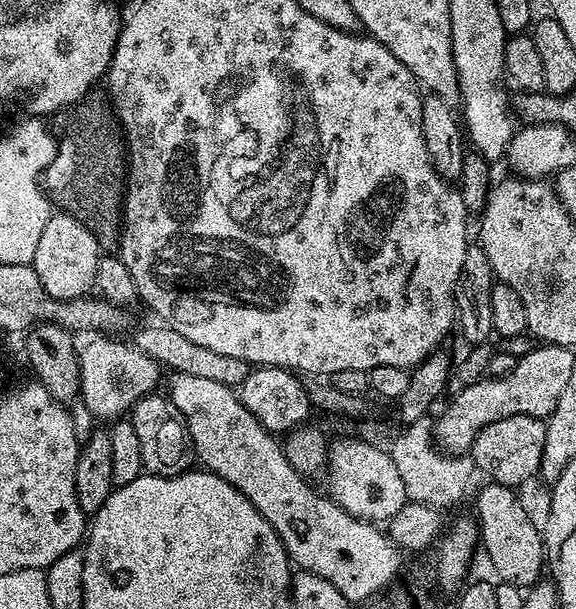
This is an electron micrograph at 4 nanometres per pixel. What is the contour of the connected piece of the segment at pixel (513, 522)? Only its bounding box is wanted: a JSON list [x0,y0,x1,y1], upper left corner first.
[475,481,547,588]

